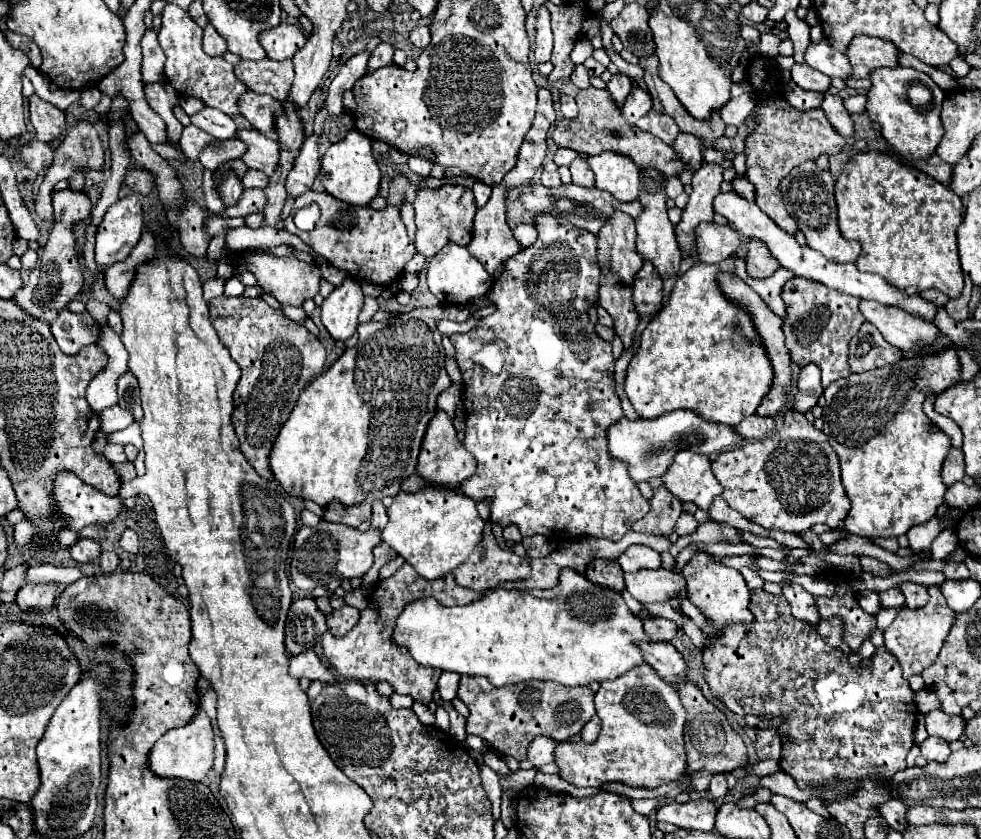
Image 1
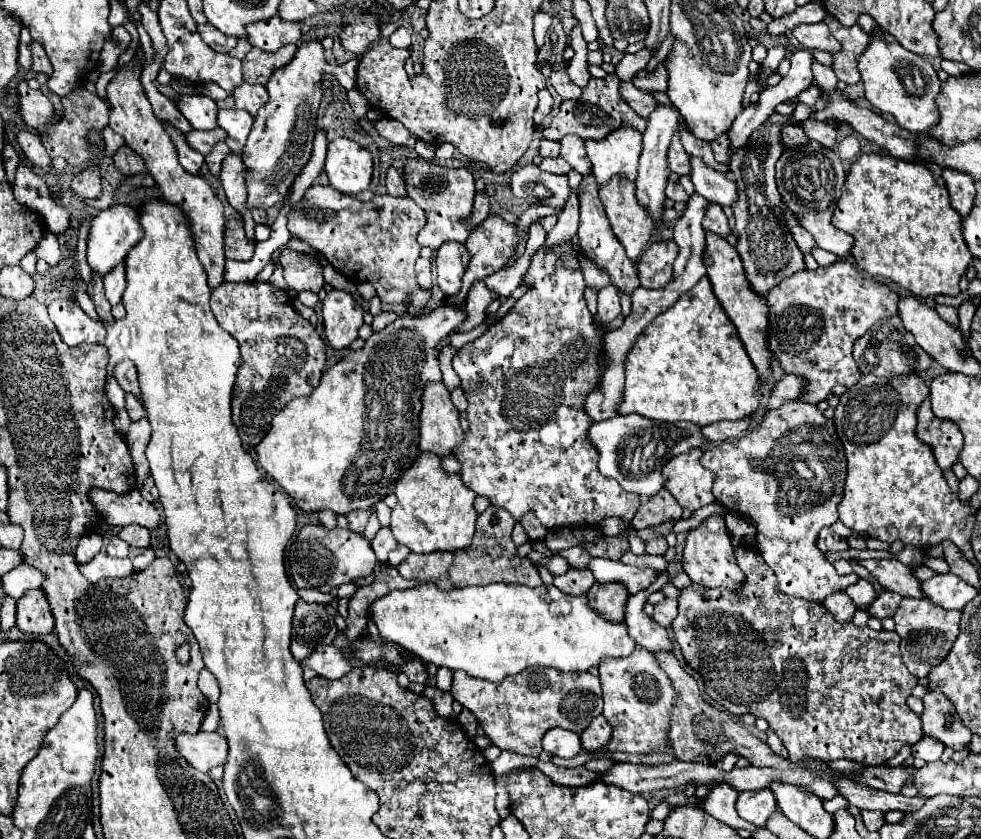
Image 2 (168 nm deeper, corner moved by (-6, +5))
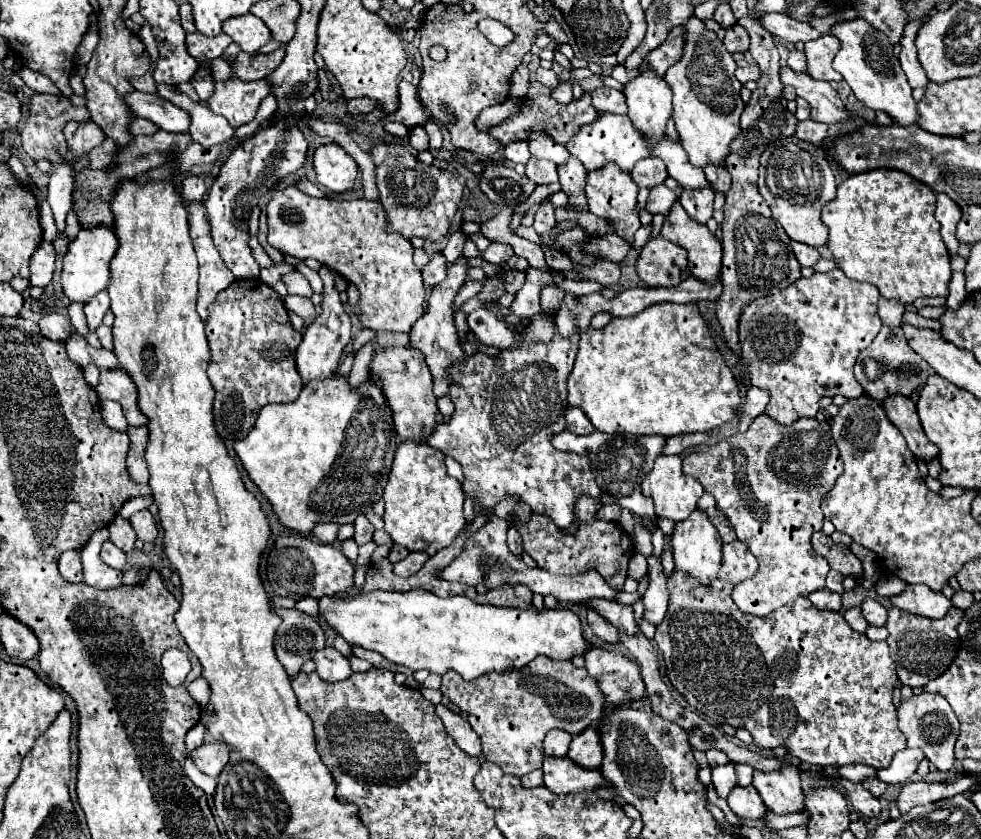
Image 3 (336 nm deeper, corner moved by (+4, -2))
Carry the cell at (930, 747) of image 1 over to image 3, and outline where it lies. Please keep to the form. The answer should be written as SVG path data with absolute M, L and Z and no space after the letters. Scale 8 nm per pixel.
M906 748L902 752L896 752L894 754L894 760L888 768L882 768L878 770L878 778L882 782L888 782L888 784L898 784L898 782L904 782L908 780L912 774L916 774L918 770L918 764L924 760L924 752L920 752L920 748Z

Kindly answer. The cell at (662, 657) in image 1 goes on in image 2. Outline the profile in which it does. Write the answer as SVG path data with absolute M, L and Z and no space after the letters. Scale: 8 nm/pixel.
M652 585L644 589L642 593L628 597L626 609L624 609L624 623L628 627L630 637L638 645L646 647L648 651L660 651L660 649L672 651L672 641L668 639L668 631L644 613L644 603L650 593L654 593Z

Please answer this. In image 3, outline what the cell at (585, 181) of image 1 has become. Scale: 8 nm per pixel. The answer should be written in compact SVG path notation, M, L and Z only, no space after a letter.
M534 132L532 136L530 136L530 152L532 152L532 156L536 156L536 158L544 158L544 160L552 160L552 162L556 162L558 166L560 164L564 164L564 160L568 160L568 150L566 150L566 146L562 146L562 144L556 144L554 140L550 140L550 138L546 138L544 134L540 134L540 132Z

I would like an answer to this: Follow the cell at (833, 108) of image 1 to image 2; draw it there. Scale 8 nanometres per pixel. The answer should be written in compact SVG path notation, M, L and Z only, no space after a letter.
M814 61L814 65L812 65L812 71L814 71L814 77L818 79L818 83L820 83L824 89L834 89L834 87L836 87L838 79L836 79L836 75L834 75L832 67L828 67L828 65L822 65L822 63Z

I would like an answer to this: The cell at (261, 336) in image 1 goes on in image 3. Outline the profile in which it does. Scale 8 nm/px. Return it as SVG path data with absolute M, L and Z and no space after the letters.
M260 278L234 280L224 292L216 296L216 300L208 308L208 314L210 316L206 320L206 336L212 350L208 378L212 386L216 388L214 422L222 440L236 442L240 438L246 438L248 432L254 428L256 416L262 406L272 404L272 402L296 400L300 396L304 382L300 380L300 374L296 372L296 348L300 346L302 334L294 330L294 326L290 324L282 298L270 286L266 286Z

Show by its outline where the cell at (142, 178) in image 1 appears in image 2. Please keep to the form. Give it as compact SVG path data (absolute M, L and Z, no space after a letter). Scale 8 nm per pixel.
M122 145L116 155L114 155L114 167L122 173L122 175L136 175L140 171L146 169L144 161L140 155L136 155L128 145Z

